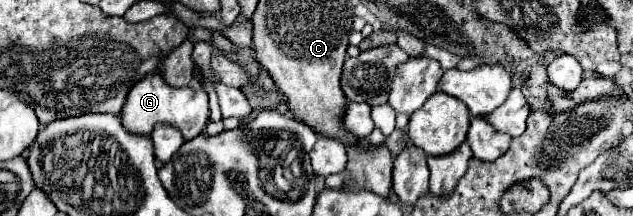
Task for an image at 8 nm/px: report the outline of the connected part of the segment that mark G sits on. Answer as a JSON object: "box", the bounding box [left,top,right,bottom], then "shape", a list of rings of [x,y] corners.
{"box":[119,73,209,141],"shape":[[[151,73],[131,87],[119,117],[121,117],[121,125],[133,135],[151,135],[151,131],[157,123],[169,123],[169,125],[177,127],[189,141],[203,133],[205,123],[209,119],[207,93],[203,87],[197,87],[197,89],[169,87],[157,73]]]}

